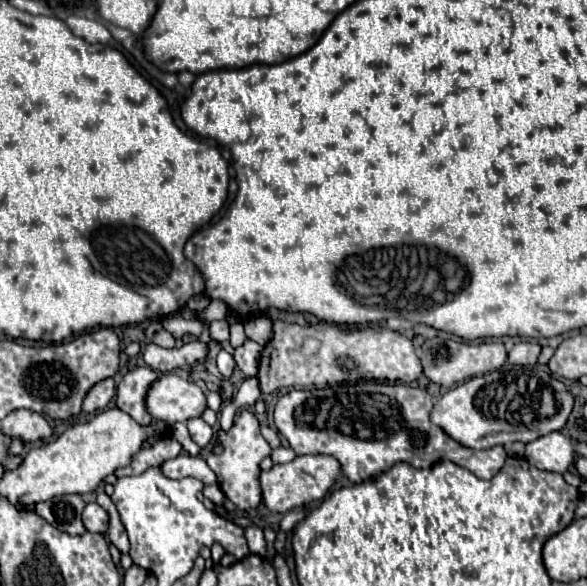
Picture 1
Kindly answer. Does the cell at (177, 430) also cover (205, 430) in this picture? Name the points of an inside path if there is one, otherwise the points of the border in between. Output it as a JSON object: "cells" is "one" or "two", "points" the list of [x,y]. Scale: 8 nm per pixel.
{"cells":"two","points":[[185,422],[190,437],[203,450]]}

